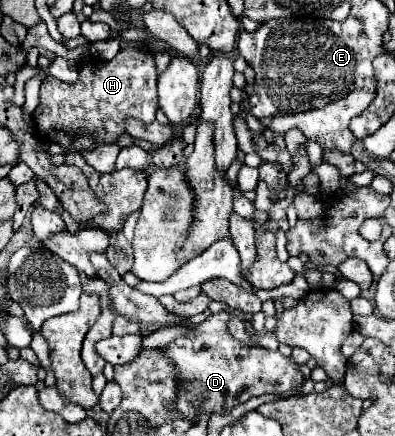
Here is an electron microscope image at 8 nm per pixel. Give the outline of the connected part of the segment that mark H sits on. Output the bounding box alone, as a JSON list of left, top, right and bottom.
[34,47,158,149]

